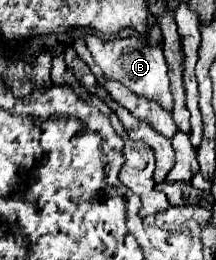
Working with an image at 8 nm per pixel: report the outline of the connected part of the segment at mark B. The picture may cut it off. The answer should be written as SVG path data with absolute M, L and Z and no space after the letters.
M93 33L85 35L85 43L95 59L95 63L101 67L109 79L121 81L125 87L129 87L133 93L155 99L165 107L167 111L173 109L173 95L169 91L169 77L167 77L167 63L163 57L163 51L157 43L151 43L151 39L143 35L131 35L131 37L115 37L115 39L103 39L95 37Z

